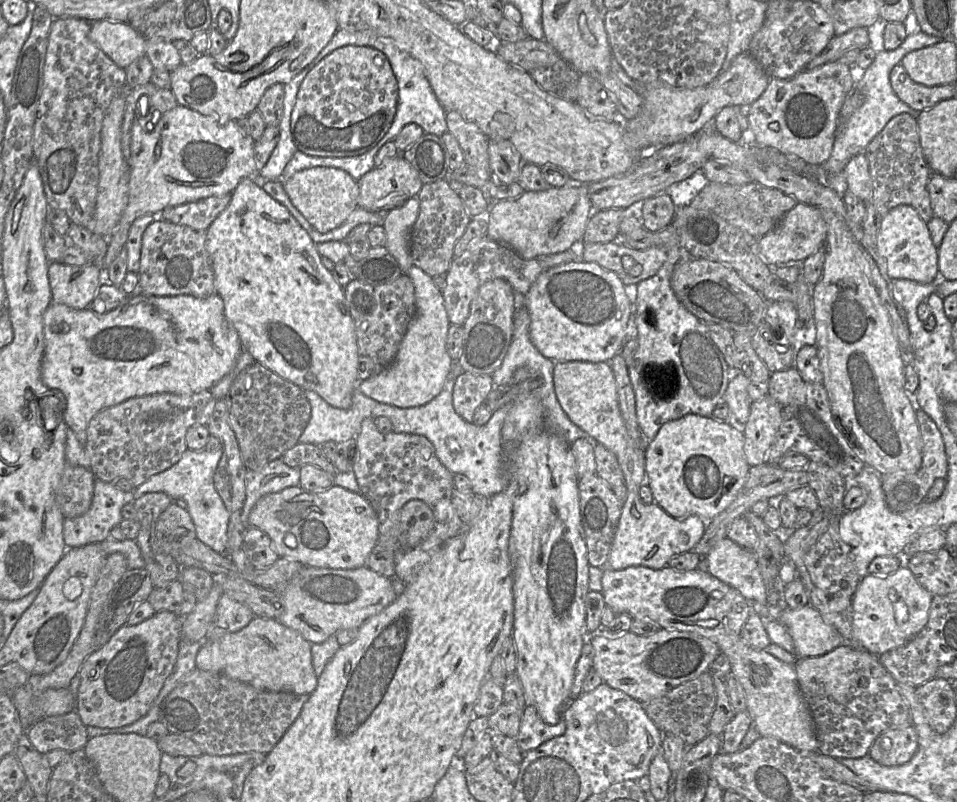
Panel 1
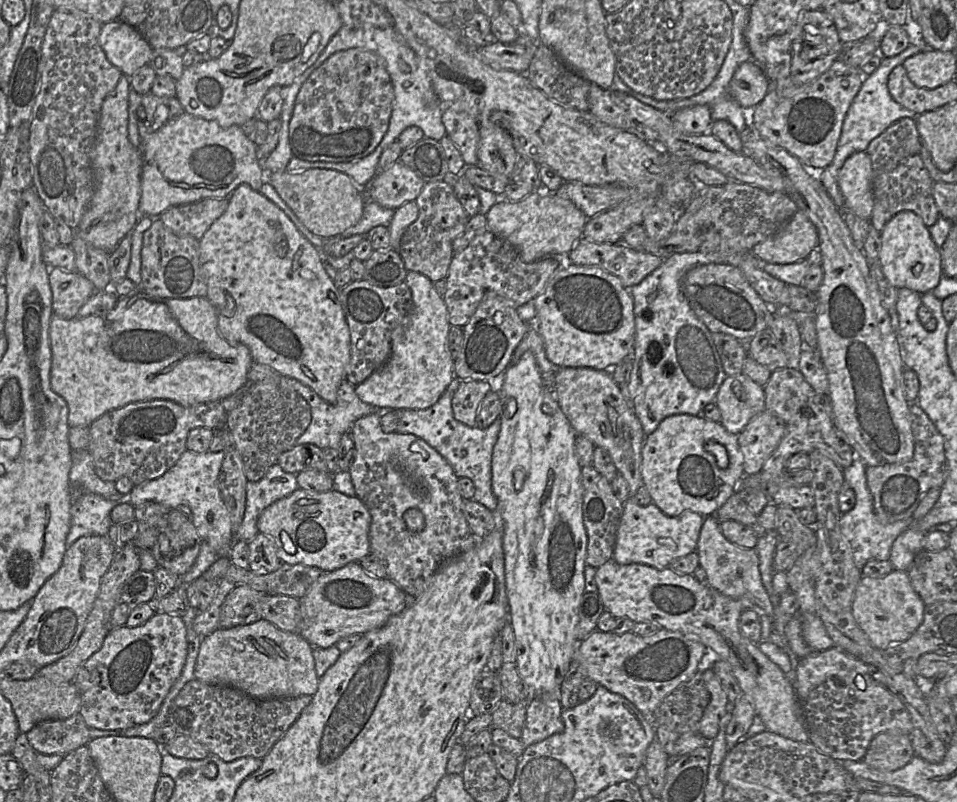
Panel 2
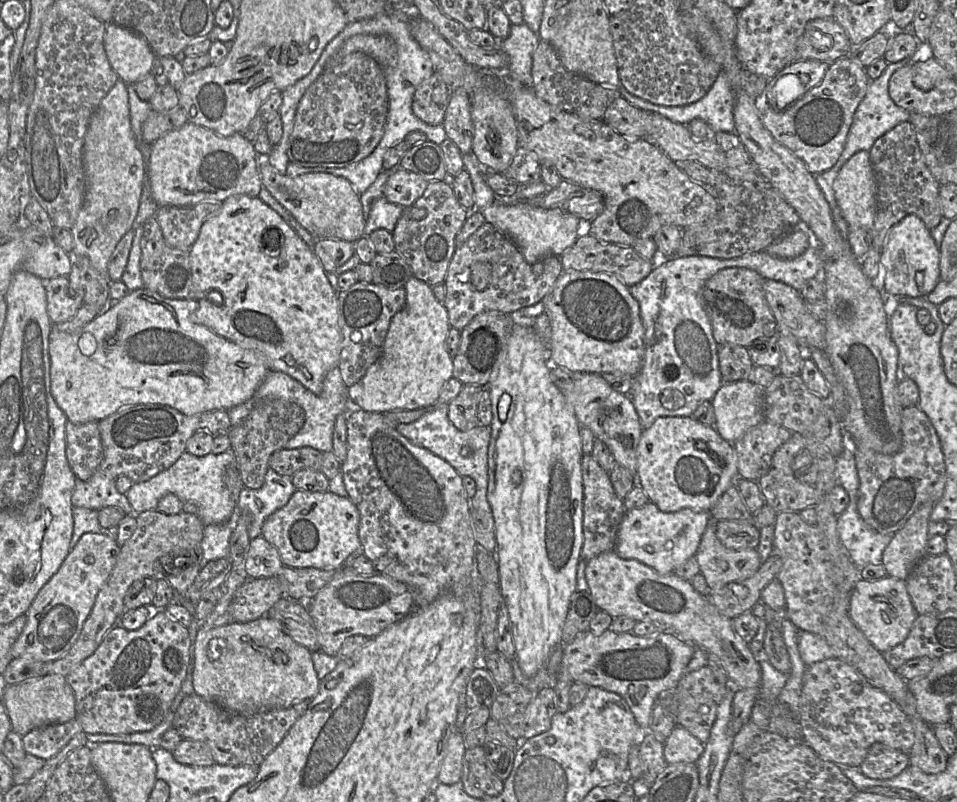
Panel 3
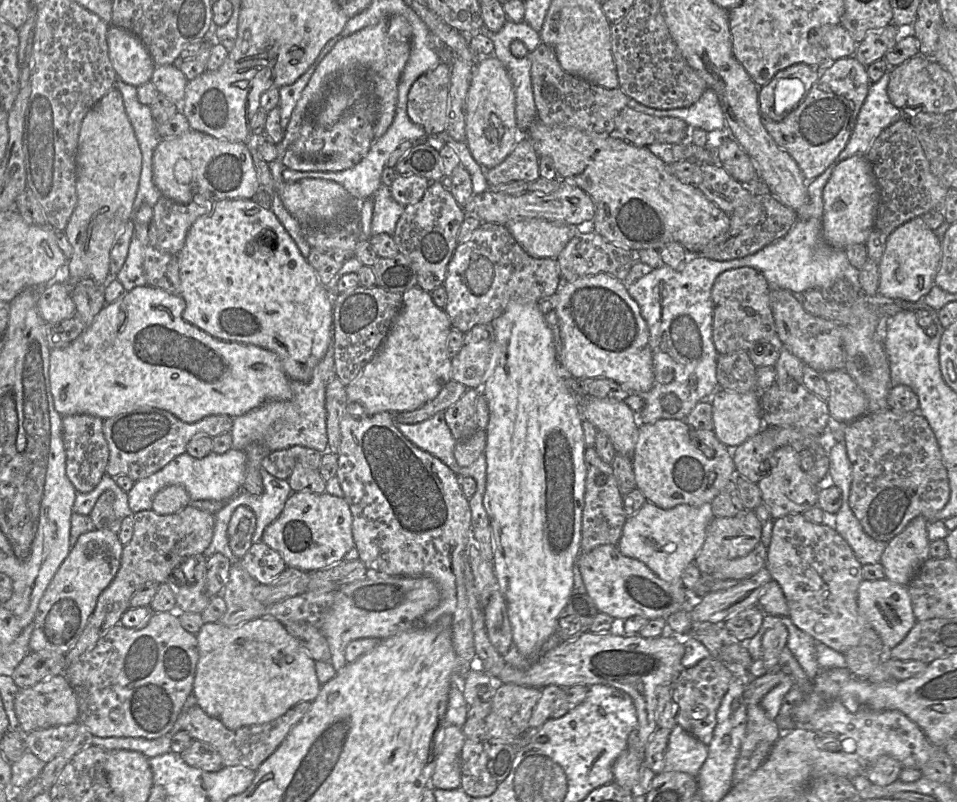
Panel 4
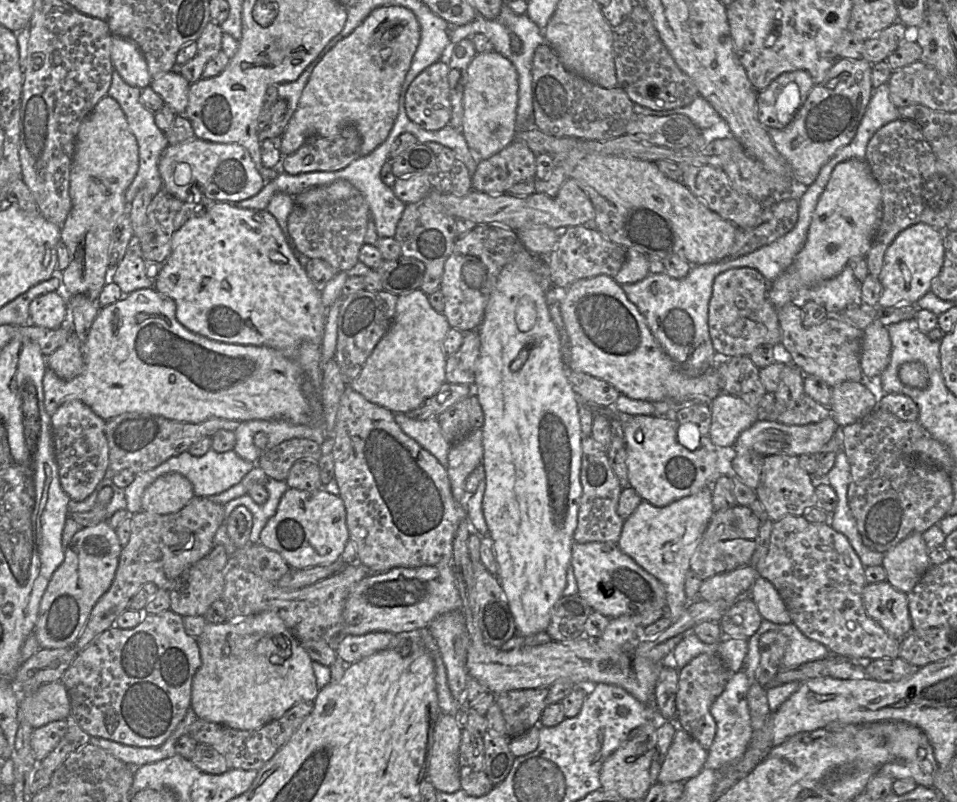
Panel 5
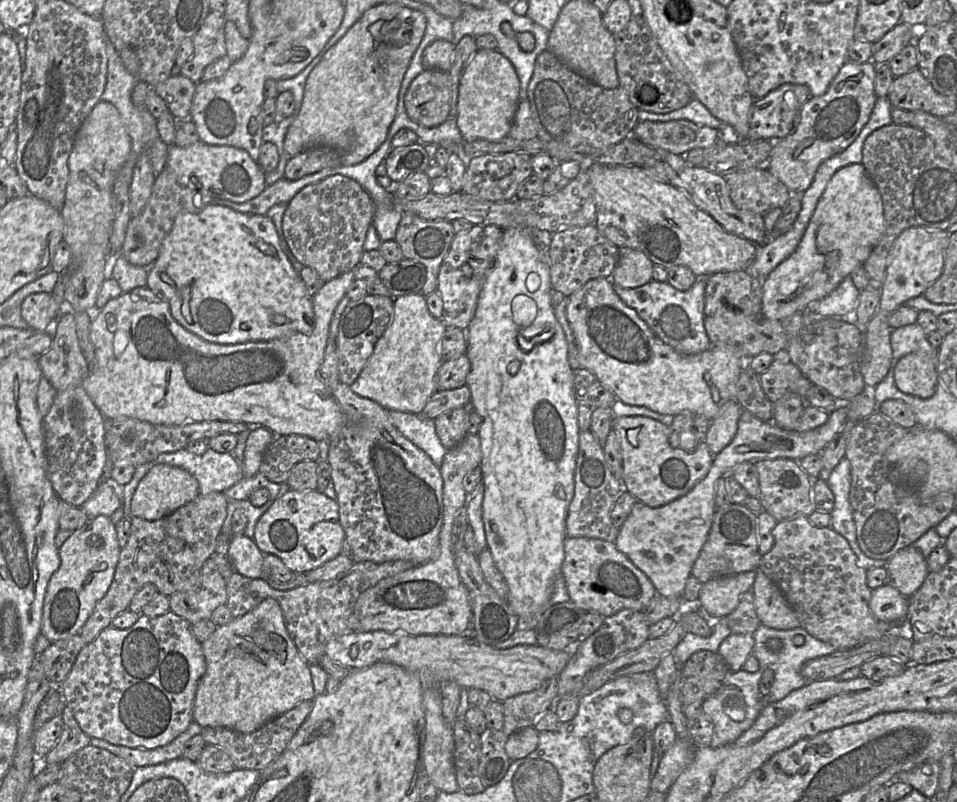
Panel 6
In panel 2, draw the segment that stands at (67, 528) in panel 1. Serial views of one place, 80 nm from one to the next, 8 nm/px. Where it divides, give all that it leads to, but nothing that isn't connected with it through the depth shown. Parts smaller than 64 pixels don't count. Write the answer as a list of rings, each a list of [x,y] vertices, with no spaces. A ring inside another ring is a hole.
[[[93,493],[83,494],[75,500],[71,506],[71,524],[66,538],[67,547],[71,546],[79,538],[84,536],[108,535],[110,527],[115,525],[111,521],[111,511],[118,504],[117,501],[112,501]]]

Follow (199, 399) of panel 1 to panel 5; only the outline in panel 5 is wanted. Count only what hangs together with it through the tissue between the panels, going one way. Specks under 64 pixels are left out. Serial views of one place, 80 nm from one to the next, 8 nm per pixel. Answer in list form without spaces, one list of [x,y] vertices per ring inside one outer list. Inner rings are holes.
[[[124,413],[106,421],[105,433],[109,446],[109,474],[129,470],[135,475],[152,470],[171,457],[187,451],[191,445],[219,430],[234,432],[240,422],[210,418],[202,423],[186,423],[160,416]]]

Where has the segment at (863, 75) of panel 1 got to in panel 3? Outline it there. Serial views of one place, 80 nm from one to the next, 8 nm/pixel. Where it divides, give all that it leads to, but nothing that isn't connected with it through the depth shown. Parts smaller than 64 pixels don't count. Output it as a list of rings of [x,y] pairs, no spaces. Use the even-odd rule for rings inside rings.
[[[905,58],[895,63],[888,63],[883,73],[877,79],[870,80],[866,94],[854,113],[845,146],[839,159],[832,168],[816,175],[816,183],[831,208],[834,224],[845,240],[847,240],[848,235],[848,224],[844,219],[839,206],[837,205],[833,190],[833,182],[839,170],[851,156],[859,151],[869,151],[879,137],[893,129],[898,124],[910,119],[910,112],[897,106],[890,98],[888,91],[889,80],[893,72],[908,63],[910,64],[910,59],[911,58]]]

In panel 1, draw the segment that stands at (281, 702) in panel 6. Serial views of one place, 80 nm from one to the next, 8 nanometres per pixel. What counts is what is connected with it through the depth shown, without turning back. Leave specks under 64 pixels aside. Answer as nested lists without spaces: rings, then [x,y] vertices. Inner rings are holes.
[[[258,616],[237,632],[213,641],[202,641],[195,666],[199,670],[222,673],[261,691],[310,695],[318,679],[312,664],[311,643],[277,619]]]

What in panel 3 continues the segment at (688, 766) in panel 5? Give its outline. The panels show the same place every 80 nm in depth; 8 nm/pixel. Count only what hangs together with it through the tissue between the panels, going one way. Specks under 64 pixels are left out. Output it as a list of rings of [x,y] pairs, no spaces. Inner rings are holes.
[[[677,724],[667,738],[667,747],[668,765],[675,762],[698,762],[707,749],[707,740]]]

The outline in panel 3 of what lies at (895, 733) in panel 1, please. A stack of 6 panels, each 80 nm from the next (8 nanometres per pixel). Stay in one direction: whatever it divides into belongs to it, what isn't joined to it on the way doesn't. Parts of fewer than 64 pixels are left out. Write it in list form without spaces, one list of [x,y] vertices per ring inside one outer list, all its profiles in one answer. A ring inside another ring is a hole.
[[[876,742],[868,749],[860,769],[869,778],[885,780],[899,775],[909,765],[909,754]]]

